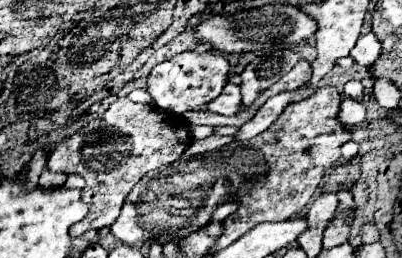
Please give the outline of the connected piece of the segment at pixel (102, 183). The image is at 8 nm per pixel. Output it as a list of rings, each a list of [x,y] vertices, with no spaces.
[[[128,97],[116,99],[104,115],[86,123],[78,133],[64,137],[48,155],[48,169],[54,173],[80,173],[86,179],[82,199],[90,203],[88,215],[70,229],[72,235],[82,235],[88,229],[112,225],[132,187],[160,165],[174,163],[192,143],[190,125],[174,115],[164,113],[153,104],[135,103]]]

